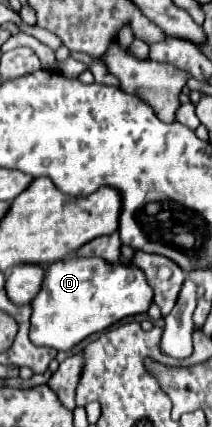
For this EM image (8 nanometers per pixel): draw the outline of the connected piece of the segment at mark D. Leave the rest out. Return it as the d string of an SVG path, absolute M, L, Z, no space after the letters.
M79 258L59 260L45 266L45 278L39 294L33 298L31 308L31 330L29 338L37 346L49 346L55 350L69 352L89 334L101 332L125 316L147 312L153 302L153 292L143 272L129 264L111 264L101 258Z

